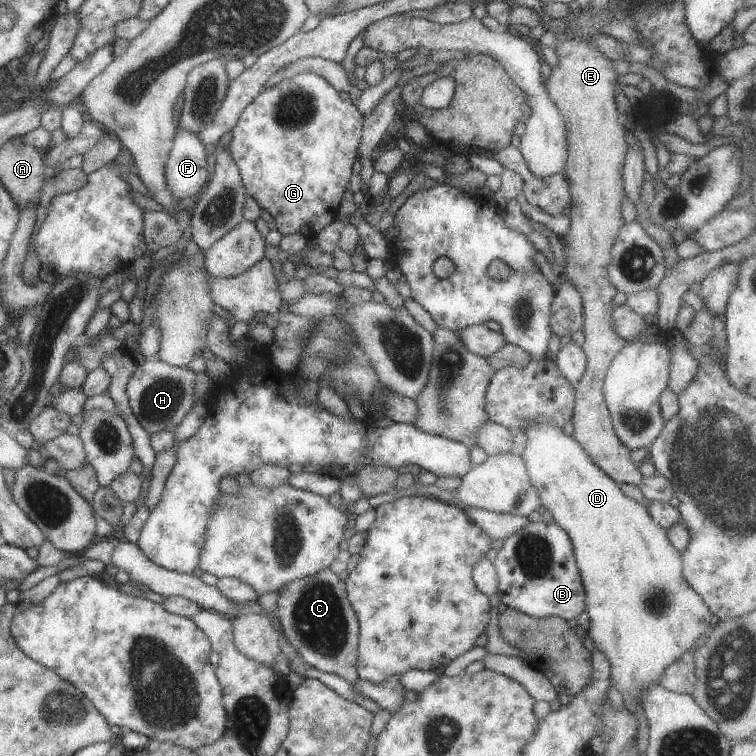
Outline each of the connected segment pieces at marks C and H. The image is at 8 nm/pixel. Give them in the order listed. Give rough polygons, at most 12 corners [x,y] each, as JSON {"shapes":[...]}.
{"shapes":[[[328,568],[279,592],[274,612],[308,666],[359,678],[359,622]],[[157,360],[126,385],[134,416],[154,434],[195,403],[196,373]]]}

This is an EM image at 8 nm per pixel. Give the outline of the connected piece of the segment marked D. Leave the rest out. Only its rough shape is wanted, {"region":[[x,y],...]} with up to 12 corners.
{"region":[[573,436],[520,456],[570,537],[587,635],[640,704],[710,609],[647,506]]}

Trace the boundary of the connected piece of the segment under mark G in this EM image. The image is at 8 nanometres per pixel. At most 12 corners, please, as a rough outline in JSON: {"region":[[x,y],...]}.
{"region":[[296,74],[229,151],[282,235],[338,218],[364,115]]}

